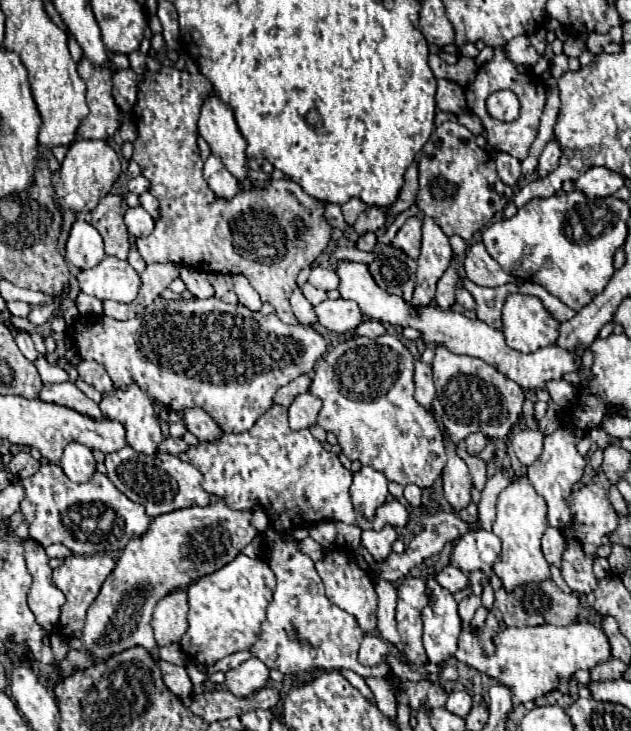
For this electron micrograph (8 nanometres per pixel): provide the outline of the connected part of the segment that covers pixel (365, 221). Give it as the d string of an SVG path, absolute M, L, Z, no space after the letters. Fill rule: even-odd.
M367 207L355 221L353 229L357 231L357 235L363 235L367 231L377 231L379 227L383 227L385 223L385 213L379 207Z

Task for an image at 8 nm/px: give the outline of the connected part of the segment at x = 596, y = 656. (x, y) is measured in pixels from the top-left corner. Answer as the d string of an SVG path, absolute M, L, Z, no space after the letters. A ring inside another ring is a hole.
M573 623L567 627L507 627L495 635L493 643L495 653L487 655L483 651L479 631L465 627L459 637L459 649L455 652L455 659L509 687L513 693L513 707L553 691L557 687L557 677L571 677L577 669L593 669L597 663L611 657L607 635L591 623Z

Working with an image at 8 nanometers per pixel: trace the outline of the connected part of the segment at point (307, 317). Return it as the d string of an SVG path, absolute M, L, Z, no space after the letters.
M297 287L297 289L293 291L293 295L291 295L291 309L293 309L293 313L297 315L297 319L299 319L301 323L313 325L313 323L317 321L315 313L313 313L313 305L305 299L301 287Z

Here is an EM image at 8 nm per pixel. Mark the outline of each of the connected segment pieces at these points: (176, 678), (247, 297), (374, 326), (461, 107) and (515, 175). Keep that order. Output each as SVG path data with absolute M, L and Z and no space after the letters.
M157 659L157 667L159 667L161 675L163 675L163 683L169 687L171 693L175 693L175 695L189 695L193 685L191 685L191 679L187 677L185 667L167 663L163 659Z
M233 275L231 279L233 279L233 281L231 281L233 291L235 291L237 297L239 297L239 303L245 305L245 307L251 309L251 311L259 311L263 303L261 303L257 291L253 291L251 283L245 279L245 275Z
M365 321L355 331L355 335L365 335L365 337L371 337L371 339L375 339L375 337L379 337L383 333L385 333L385 327L379 321Z
M439 79L437 81L435 101L437 101L437 107L441 111L453 113L453 115L459 115L459 113L463 113L467 109L463 87L453 83L453 81L449 81L449 79Z
M495 153L495 165L497 165L497 173L501 177L501 181L505 185L515 185L521 177L521 167L519 167L519 161L513 159L511 155L505 155L505 153Z

